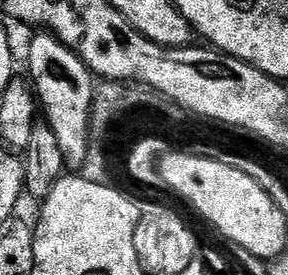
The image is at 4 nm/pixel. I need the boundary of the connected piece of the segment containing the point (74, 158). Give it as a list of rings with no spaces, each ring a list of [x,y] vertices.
[[[38,32],[30,42],[30,74],[29,81],[36,95],[36,101],[44,115],[44,121],[56,132],[56,140],[60,143],[60,152],[64,154],[67,167],[81,167],[85,158],[89,154],[90,140],[90,111],[93,104],[94,91],[96,87],[95,75],[90,73],[90,69],[80,60],[76,52],[72,52],[66,45],[49,32]]]

